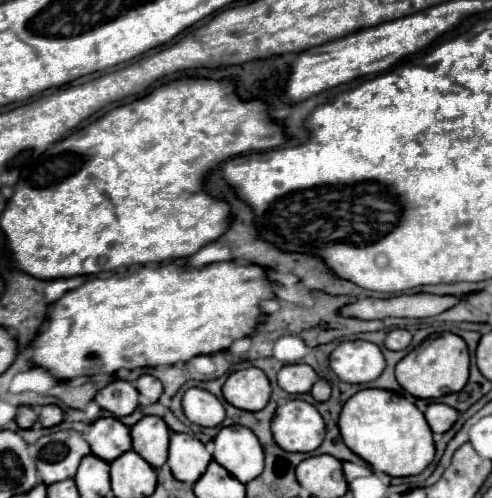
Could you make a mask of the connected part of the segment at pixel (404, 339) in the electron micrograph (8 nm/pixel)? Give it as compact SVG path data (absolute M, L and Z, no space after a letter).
M391 329L385 337L385 347L391 351L401 351L411 343L411 333L407 329Z

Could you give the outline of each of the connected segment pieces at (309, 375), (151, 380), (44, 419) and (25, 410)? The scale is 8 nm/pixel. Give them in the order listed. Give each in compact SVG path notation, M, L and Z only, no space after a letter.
M283 365L277 373L277 381L287 393L307 393L317 379L317 373L309 365Z
M141 375L137 381L133 381L133 385L135 385L135 389L137 389L141 395L145 395L149 401L157 401L159 395L163 393L161 381L159 381L157 377L153 377L153 375Z
M45 405L41 409L41 415L39 415L39 421L43 427L53 427L53 425L59 425L63 421L63 409L57 407L57 405Z
M19 407L17 409L17 417L15 417L15 421L17 421L17 425L21 427L21 429L29 429L29 427L33 427L33 423L37 421L37 413L31 409L31 407Z

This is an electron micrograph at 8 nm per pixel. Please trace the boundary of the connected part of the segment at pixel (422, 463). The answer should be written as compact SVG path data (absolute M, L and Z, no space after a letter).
M363 389L341 409L339 429L345 445L365 459L375 471L391 477L419 475L435 457L433 433L423 413L405 397L385 389Z

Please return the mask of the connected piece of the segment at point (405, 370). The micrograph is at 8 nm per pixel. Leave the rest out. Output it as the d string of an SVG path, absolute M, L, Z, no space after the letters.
M443 333L423 345L415 347L407 357L403 357L395 367L395 377L399 385L413 397L437 399L447 393L457 393L465 387L469 379L469 351L461 337L453 333Z

